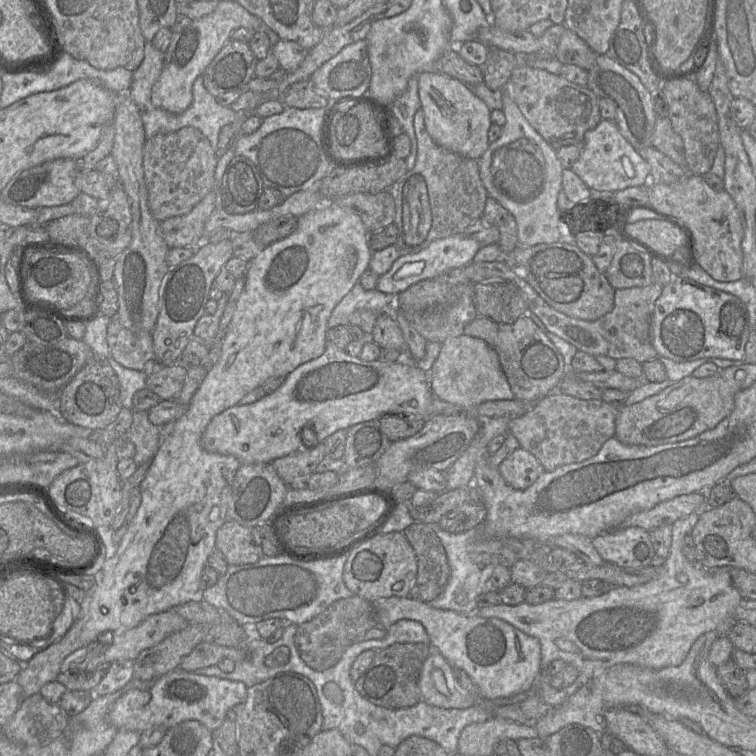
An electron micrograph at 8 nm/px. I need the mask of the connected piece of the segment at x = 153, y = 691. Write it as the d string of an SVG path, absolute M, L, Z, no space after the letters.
M177 668L160 676L148 689L130 689L121 695L108 712L108 721L117 730L143 732L151 727L171 728L187 720L196 720L210 731L217 730L226 713L245 701L248 687L239 681L198 675Z

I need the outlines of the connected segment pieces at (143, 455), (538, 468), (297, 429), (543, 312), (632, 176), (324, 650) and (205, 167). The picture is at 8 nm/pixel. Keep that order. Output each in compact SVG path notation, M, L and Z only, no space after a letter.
M133 409L133 421L127 434L135 447L135 463L151 461L160 446L160 427L150 422L147 411Z
M521 447L504 459L498 470L506 483L517 490L527 489L545 472L539 460Z
M327 339L324 353L316 359L299 365L296 369L290 372L285 377L283 384L273 393L266 394L261 399L250 404L237 404L214 416L202 434L201 445L207 452L234 456L241 462L241 464L272 463L275 459L287 456L296 451L314 448L317 444L323 443L330 435L336 431L340 429L348 429L349 427L362 422L379 420L383 416L421 416L423 418L428 418L432 415L433 397L434 395L430 388L429 374L424 372L416 365L410 365L408 363L397 361L364 361L359 357L349 355L345 349L337 347L333 342Z
M503 260L471 262L463 268L471 283L487 282L491 279L504 279L516 284L525 295L528 310L533 312L553 334L594 357L609 356L615 360L633 358L639 363L657 359L658 353L651 343L651 320L656 300L663 286L652 282L646 287L616 289L614 308L595 321L585 321L567 316L550 307L539 293L524 279L519 277Z
M601 119L595 128L585 133L581 155L571 170L592 191L615 192L629 187L647 185L647 182L651 181L650 165L622 136L613 120Z
M353 595L330 605L312 620L298 625L295 645L303 661L316 671L324 671L335 666L344 652L363 640L363 635L378 626L378 616L373 602Z
M186 126L179 129L176 132L156 134L153 137L146 140L143 151L143 169L144 178L148 190L148 204L152 215L159 221L162 222L165 219L182 216L188 214L210 191L215 189L215 169L218 163L218 157L216 150L211 146L206 136L197 128Z

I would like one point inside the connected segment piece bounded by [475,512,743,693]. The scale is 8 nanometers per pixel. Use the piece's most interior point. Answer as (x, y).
(654, 625)

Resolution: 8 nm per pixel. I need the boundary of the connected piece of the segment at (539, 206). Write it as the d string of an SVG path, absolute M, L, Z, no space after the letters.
M509 87L502 95L502 111L506 121L501 136L489 144L478 160L480 177L488 196L498 201L515 218L518 228L518 246L560 242L562 237L573 236L559 220L558 194L562 189L563 166L557 153L529 124L511 97Z

